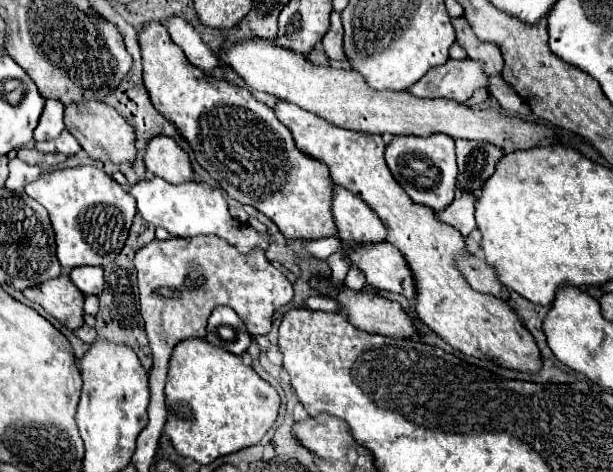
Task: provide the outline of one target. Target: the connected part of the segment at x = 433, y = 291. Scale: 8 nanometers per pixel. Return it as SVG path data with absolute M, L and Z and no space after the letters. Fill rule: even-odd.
M284 100L278 102L276 116L292 130L296 146L304 154L324 162L330 168L330 176L336 186L354 192L354 196L362 198L384 222L388 230L388 242L366 244L358 248L344 246L350 254L350 262L364 270L370 286L376 290L402 294L408 300L416 296L416 316L440 338L444 338L454 350L466 356L486 358L502 368L526 374L536 374L542 368L542 356L536 340L520 322L518 314L500 298L472 290L466 278L456 270L456 254L466 252L464 238L452 226L438 222L434 218L434 210L408 198L384 162L386 144L382 136L340 128ZM412 274L416 278L416 286Z

